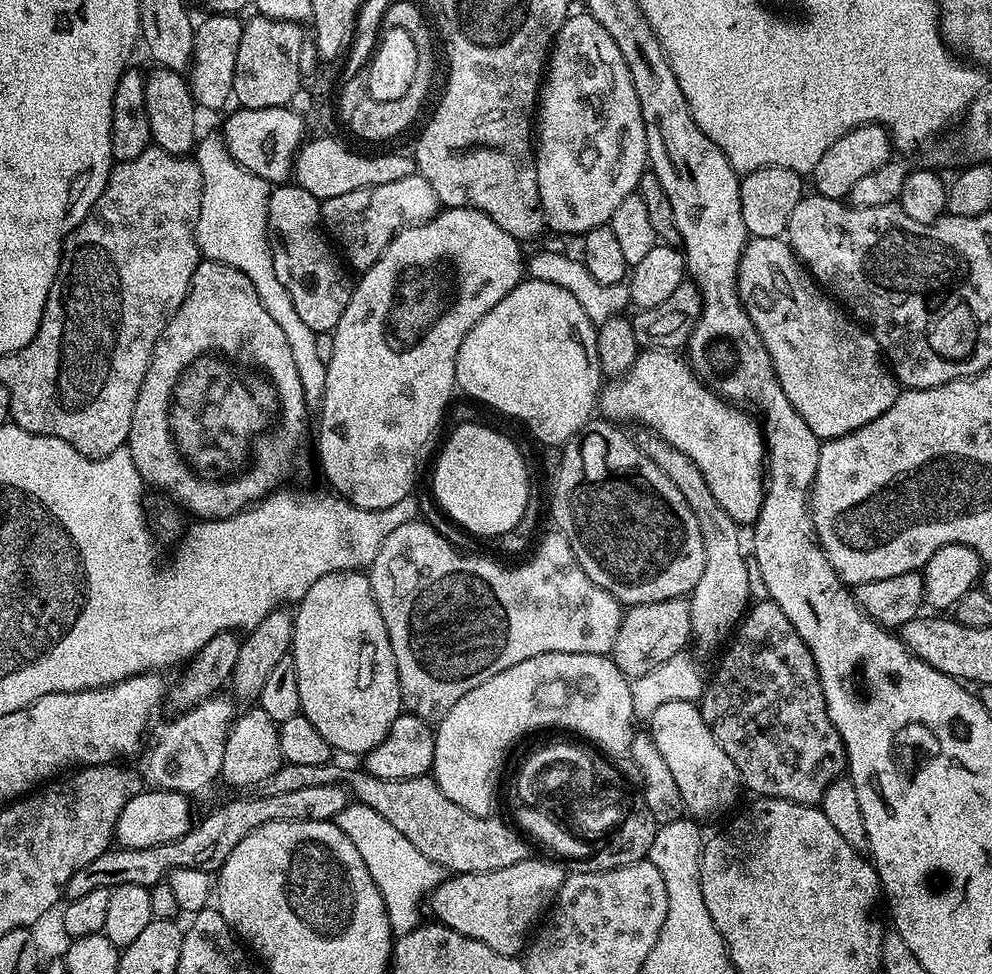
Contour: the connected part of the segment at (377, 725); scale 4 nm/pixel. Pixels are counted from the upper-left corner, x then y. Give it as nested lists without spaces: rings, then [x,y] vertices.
[[[363,571],[354,572],[331,572],[322,578],[318,578],[318,582],[314,582],[314,586],[310,586],[310,590],[306,590],[306,594],[295,605],[294,615],[294,638],[290,654],[294,658],[294,666],[298,670],[298,698],[300,699],[301,713],[313,724],[318,730],[318,734],[322,734],[322,738],[326,738],[326,742],[337,753],[349,752],[357,758],[363,757],[370,750],[374,750],[374,746],[378,746],[388,736],[388,731],[394,726],[394,722],[402,714],[402,705],[400,702],[400,683],[398,682],[398,666],[394,662],[394,650],[390,646],[390,634],[386,634],[386,622],[382,622],[382,614],[378,610],[378,602],[372,593],[372,587],[368,581],[367,575]]]

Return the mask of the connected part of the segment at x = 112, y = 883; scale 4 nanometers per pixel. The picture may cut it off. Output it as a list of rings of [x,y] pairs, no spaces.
[[[342,784],[310,786],[287,794],[264,792],[259,794],[260,796],[252,795],[256,794],[239,795],[242,797],[238,800],[228,801],[201,820],[199,817],[188,829],[187,834],[177,840],[162,842],[158,846],[149,848],[113,847],[75,873],[74,878],[66,882],[64,896],[68,900],[73,900],[91,894],[94,890],[103,888],[111,890],[123,884],[150,889],[161,883],[175,868],[189,868],[216,874],[226,862],[226,858],[230,858],[230,850],[234,850],[234,846],[238,846],[238,842],[242,842],[246,834],[258,830],[258,826],[266,826],[266,822],[335,821],[336,816],[342,814],[342,810],[350,802],[350,793]]]

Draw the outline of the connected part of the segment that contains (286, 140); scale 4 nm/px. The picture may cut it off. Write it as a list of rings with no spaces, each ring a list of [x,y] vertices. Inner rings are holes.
[[[262,107],[235,109],[224,124],[222,139],[228,153],[244,169],[257,174],[271,185],[287,183],[294,170],[295,156],[305,141],[305,119],[291,107]]]

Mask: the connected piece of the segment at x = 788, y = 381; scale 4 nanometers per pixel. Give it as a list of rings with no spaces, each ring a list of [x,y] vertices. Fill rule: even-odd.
[[[749,239],[738,262],[736,289],[740,305],[746,310],[754,330],[758,332],[772,359],[778,382],[790,398],[790,406],[814,430],[821,442],[850,434],[866,422],[874,422],[878,414],[886,414],[894,406],[898,395],[898,381],[889,365],[882,359],[878,342],[829,293],[813,280],[801,264],[787,239]]]

